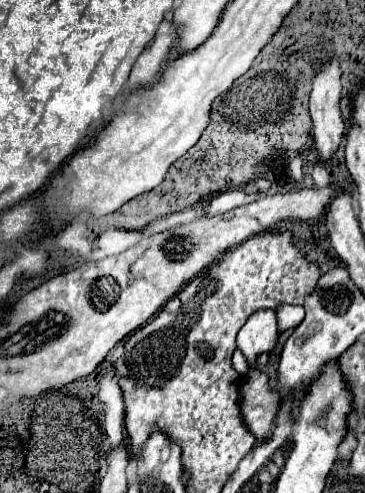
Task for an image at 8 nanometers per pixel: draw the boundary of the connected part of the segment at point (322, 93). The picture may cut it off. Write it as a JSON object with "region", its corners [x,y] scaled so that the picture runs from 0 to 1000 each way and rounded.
{"region":[[[901,124],[879,148],[858,160],[847,233],[858,245],[858,286],[874,310],[874,327],[901,327],[934,294],[945,249],[934,241],[934,164],[929,128]]]}

